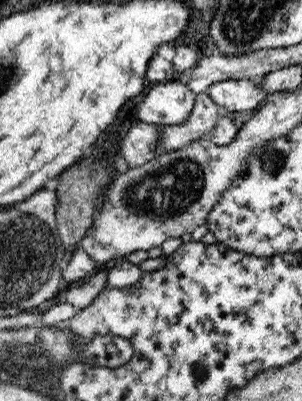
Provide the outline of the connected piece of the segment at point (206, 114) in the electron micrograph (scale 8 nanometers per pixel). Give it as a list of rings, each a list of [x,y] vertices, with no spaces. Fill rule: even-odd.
[[[206,93],[198,94],[190,116],[176,124],[160,124],[160,134],[156,140],[155,154],[179,151],[196,139],[210,138],[223,114],[220,108]],[[159,150],[160,153],[156,151]]]

